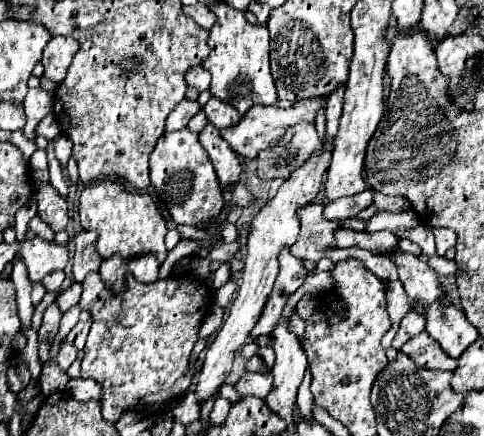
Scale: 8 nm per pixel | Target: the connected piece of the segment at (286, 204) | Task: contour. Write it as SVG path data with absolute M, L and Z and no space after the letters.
M326 144L320 150L320 154L312 154L312 158L308 158L308 162L304 162L304 166L298 166L296 170L292 170L292 174L288 176L288 180L280 186L278 194L266 202L266 206L258 212L256 220L252 220L250 226L250 234L248 234L248 252L244 258L244 280L242 286L238 290L236 300L232 302L230 308L230 316L226 318L222 330L216 334L216 340L210 344L210 348L206 350L206 360L200 372L200 382L196 386L196 396L202 402L206 402L212 392L224 384L226 376L232 370L232 362L234 362L234 354L236 350L240 350L240 346L246 344L252 328L256 326L256 322L260 320L260 314L264 310L264 302L268 300L268 294L272 292L274 280L278 276L278 254L284 248L290 248L300 232L300 220L296 218L296 210L300 210L300 206L308 206L308 202L314 202L322 190L322 180L324 174L328 172L330 160L332 160L332 150L334 144Z

